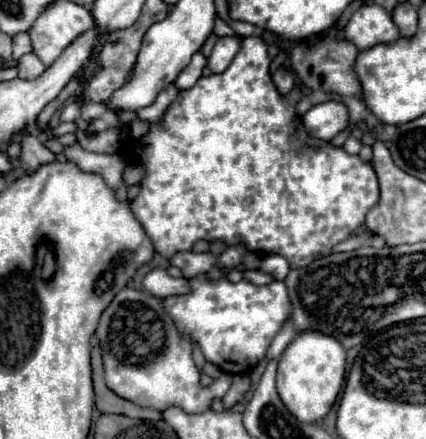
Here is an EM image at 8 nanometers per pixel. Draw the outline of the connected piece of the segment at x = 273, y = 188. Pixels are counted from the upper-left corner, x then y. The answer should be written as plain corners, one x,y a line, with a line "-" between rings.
249,36
243,38
241,50
233,58
231,66
221,72
221,74
211,74
211,76
201,76
197,84
189,90
181,90
177,100
169,106
169,110
163,116
161,124
151,124
151,130
145,138
141,138
135,146
135,154
139,154
143,168
147,170
147,176
141,180
141,192
133,200
131,208
137,220
143,224
147,236
153,240
155,250
163,258
171,258
175,252
185,252
191,250
197,240
223,240
227,246
245,242
245,246
253,252
263,252
263,254
279,254
287,258
291,268
301,268
301,264
309,264
309,260
315,260
319,254
329,254
335,244
341,240
349,238
363,222
365,222
365,212
377,204
379,196
379,184
377,176
373,172
373,166
369,162
363,162
359,156
347,154
343,148
335,148
329,142
323,140
313,140
307,136
307,132
301,128
301,120
295,112
295,104
299,102
301,92
293,90
287,96
281,96
277,88
273,86
273,80
269,76
269,56
267,56
267,46
261,38

